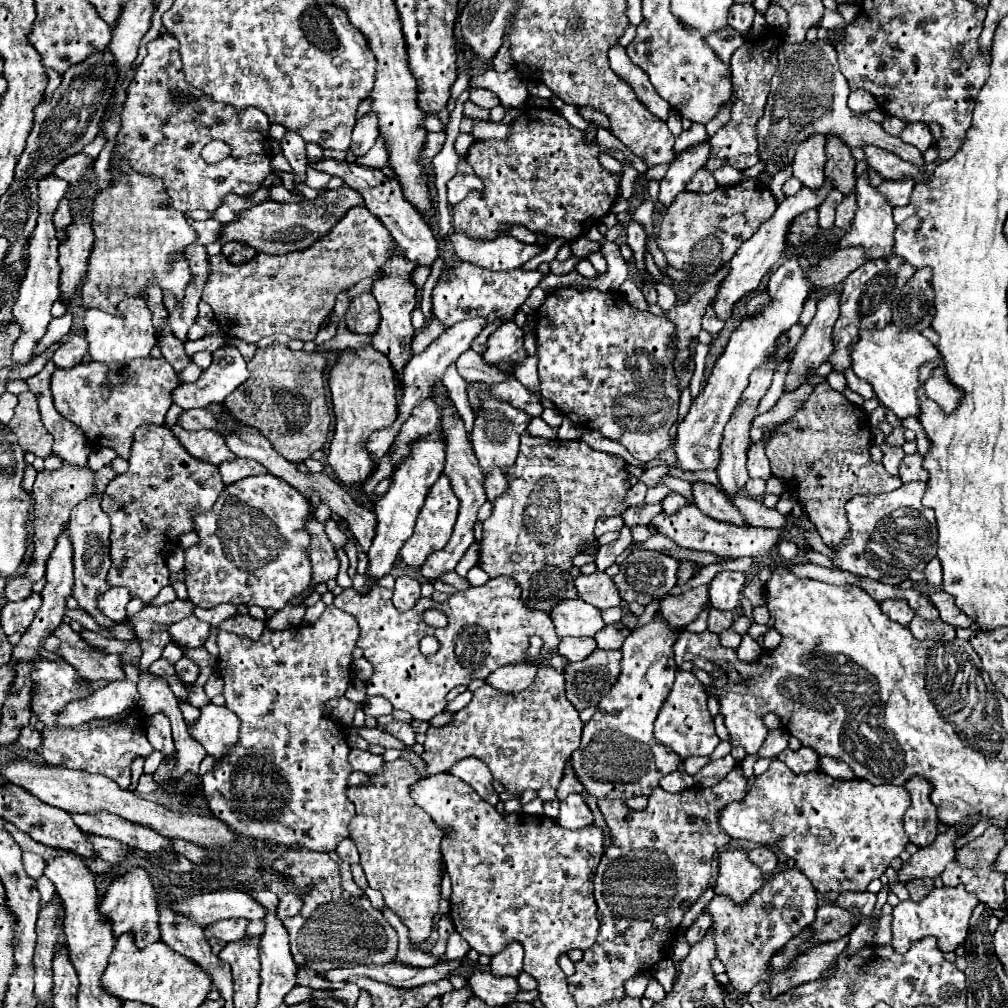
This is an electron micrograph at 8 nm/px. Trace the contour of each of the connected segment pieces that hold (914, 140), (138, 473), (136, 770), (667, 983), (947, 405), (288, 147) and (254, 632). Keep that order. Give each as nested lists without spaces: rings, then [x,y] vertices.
[[[922,122],[906,124],[906,128],[902,130],[900,138],[902,138],[906,144],[916,146],[920,152],[926,152],[926,150],[932,146],[932,142],[934,142],[934,138],[932,138],[932,134],[930,134],[928,126],[926,126],[926,124],[922,124]]]
[[[140,426],[134,432],[134,444],[130,454],[130,468],[124,474],[118,474],[108,486],[102,496],[102,508],[108,512],[112,522],[110,534],[110,558],[112,568],[108,572],[110,586],[126,586],[132,598],[140,598],[144,604],[150,604],[158,592],[168,586],[170,570],[166,566],[166,558],[170,552],[180,544],[180,536],[194,530],[194,512],[208,512],[216,504],[220,492],[224,490],[222,476],[218,466],[200,464],[200,460],[188,456],[186,448],[174,436],[168,426]]]
[[[137,758],[132,763],[132,774],[131,774],[131,785],[128,787],[128,790],[134,791],[136,790],[138,780],[140,776],[143,774],[143,766],[145,759]]]
[[[670,958],[660,960],[660,964],[654,964],[652,976],[658,980],[658,984],[662,984],[664,990],[672,990],[674,988],[674,976],[676,976],[674,962]]]
[[[942,364],[934,368],[930,378],[924,382],[924,394],[928,400],[936,402],[944,412],[954,412],[962,402],[962,390],[948,380],[948,374]]]
[[[288,131],[280,146],[282,153],[295,171],[294,194],[296,194],[299,185],[306,181],[306,166],[308,164],[306,142],[300,135]]]
[[[236,614],[236,616],[226,618],[226,620],[220,624],[220,630],[234,632],[234,634],[238,634],[238,636],[246,636],[246,638],[258,640],[258,638],[262,636],[264,622],[252,618],[250,614]]]

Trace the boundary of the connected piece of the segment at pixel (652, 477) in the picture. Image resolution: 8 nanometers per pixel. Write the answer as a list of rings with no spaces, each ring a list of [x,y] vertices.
[[[656,466],[656,468],[648,468],[648,470],[644,470],[642,476],[640,476],[638,480],[644,482],[646,486],[650,486],[650,484],[658,484],[658,482],[662,482],[662,476],[666,476],[666,474],[668,474],[668,468],[666,468],[666,466]]]

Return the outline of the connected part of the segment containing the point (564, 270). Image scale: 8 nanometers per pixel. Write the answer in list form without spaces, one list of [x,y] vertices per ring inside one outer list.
[[[570,258],[570,260],[566,260],[566,262],[554,260],[554,262],[550,264],[550,272],[552,272],[552,274],[568,274],[568,272],[574,270],[576,262],[578,262],[578,258]]]

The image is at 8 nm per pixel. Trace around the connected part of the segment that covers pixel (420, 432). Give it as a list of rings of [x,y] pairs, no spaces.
[[[424,400],[420,402],[410,418],[402,424],[402,430],[392,446],[392,460],[394,460],[394,468],[396,464],[400,464],[400,460],[408,454],[408,444],[420,436],[426,436],[428,432],[432,432],[432,428],[436,428],[440,424],[440,416],[438,416],[438,408],[434,404],[434,400]]]

